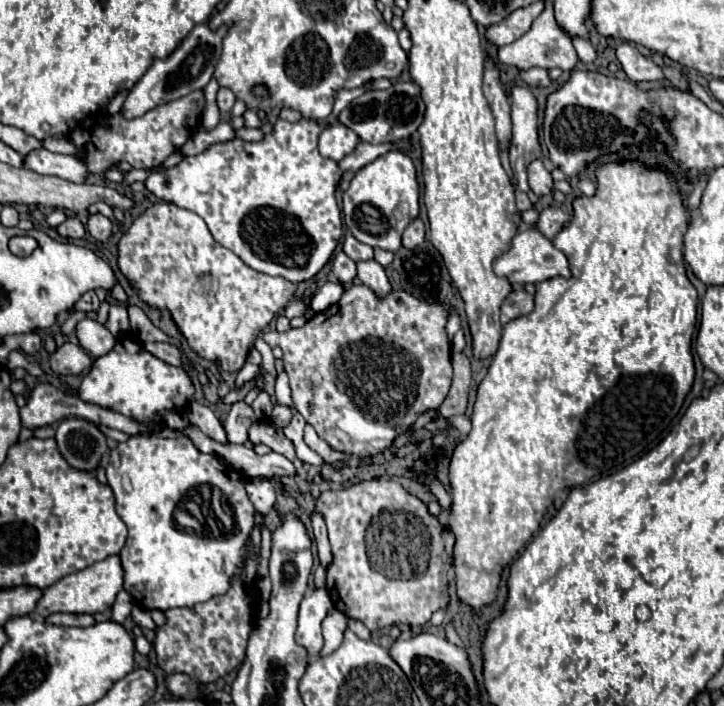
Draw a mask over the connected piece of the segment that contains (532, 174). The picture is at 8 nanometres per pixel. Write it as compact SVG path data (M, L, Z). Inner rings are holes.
M534 160L528 166L528 182L530 182L532 192L538 196L548 196L554 192L554 180L552 180L550 172L542 166L540 160Z

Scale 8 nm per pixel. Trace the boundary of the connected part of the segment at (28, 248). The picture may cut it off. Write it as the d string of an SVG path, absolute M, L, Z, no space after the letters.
M20 236L20 238L12 238L12 240L10 240L10 250L12 250L16 256L20 256L20 258L30 256L36 246L38 246L36 240L30 238L30 236Z

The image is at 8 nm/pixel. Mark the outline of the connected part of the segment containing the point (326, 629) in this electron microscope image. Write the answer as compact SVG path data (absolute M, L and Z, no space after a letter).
M332 610L332 612L328 612L326 620L322 622L324 648L322 648L320 656L328 656L328 654L332 654L332 652L342 644L342 636L344 636L346 626L348 626L348 618L346 618L340 610Z

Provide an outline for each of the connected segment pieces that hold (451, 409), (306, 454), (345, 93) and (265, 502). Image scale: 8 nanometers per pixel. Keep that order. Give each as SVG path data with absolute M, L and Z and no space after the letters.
M452 354L452 368L454 368L452 386L450 386L450 392L444 400L444 404L438 410L438 414L444 418L464 414L466 406L468 406L468 388L470 388L470 380L472 380L470 360L464 354Z
M300 434L296 436L294 444L296 444L296 456L298 456L304 464L312 464L312 466L322 466L322 464L324 464L322 456L320 456L320 454L316 454L312 448L308 448L308 446L304 444L304 440L302 440L302 436L300 436Z
M366 84L366 86L362 86L362 88L356 88L356 90L340 90L340 92L338 92L338 98L336 98L336 102L334 102L334 114L338 116L354 98L362 96L368 88L370 88L370 84Z
M250 478L246 482L246 492L262 516L266 516L266 512L274 506L276 494L274 494L274 486L268 478Z

